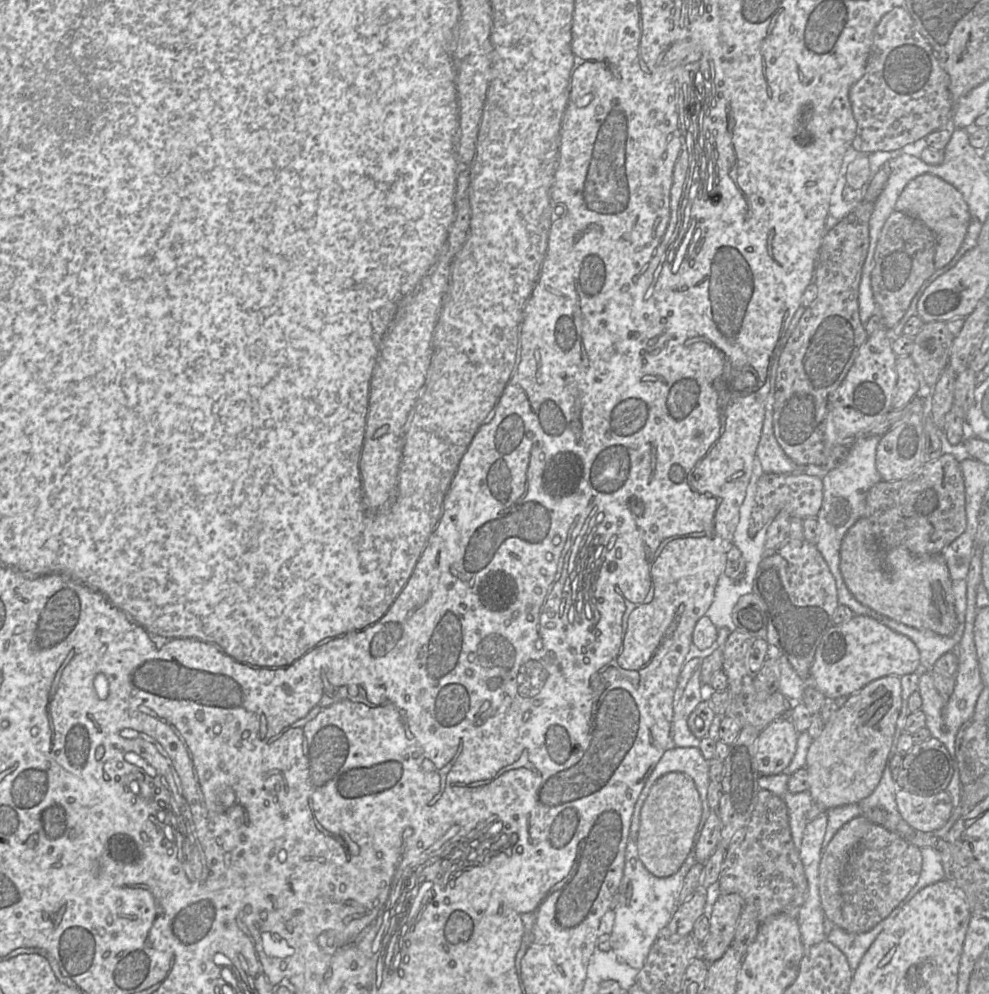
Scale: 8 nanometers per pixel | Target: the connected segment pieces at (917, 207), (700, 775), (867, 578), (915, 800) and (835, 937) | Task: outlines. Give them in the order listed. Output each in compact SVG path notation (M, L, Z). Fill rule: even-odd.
M920 175L904 188L896 201L895 210L915 216L934 232L937 239L934 257L936 269L951 262L965 239L970 223L968 205L955 187L935 175Z
M672 747L665 751L646 781L654 782L654 785L660 777L671 772L684 773L694 781L702 803L702 817L694 836L694 848L711 811L707 799L710 783L709 766L710 762L703 757L698 748Z
M863 516L842 540L840 571L854 598L875 612L921 631L941 636L955 632L957 617L951 579L940 554L915 555L904 548L883 549L876 542L871 520Z
M898 789L895 800L901 818L913 829L924 833L943 827L953 810L946 791L923 796Z
M901 902L889 916L864 933L850 933L839 927L833 927L827 935L827 941L836 946L846 956L850 968L854 971L876 937L894 922L904 905L905 902Z

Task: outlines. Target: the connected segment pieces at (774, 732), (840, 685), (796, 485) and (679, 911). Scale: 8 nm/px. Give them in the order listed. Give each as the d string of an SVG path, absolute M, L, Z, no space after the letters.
M789 719L770 723L756 739L756 769L760 775L782 774L797 746L798 732Z
M854 615L827 631L816 649L810 676L806 680L798 676L787 658L774 645L769 644L767 658L777 659L780 670L778 691L794 703L802 702L807 687L814 687L831 699L849 697L876 679L902 677L920 668L919 650L912 640L863 615Z
M763 474L756 483L754 506L751 513L749 534L754 537L762 528L767 527L780 513L787 512L791 518L816 518L823 503L823 481L808 474Z
M699 889L690 897L686 902L678 905L674 914L672 915L670 921L667 923L666 927L670 931L669 937L664 937L672 943L679 941L682 937L688 936L692 933L695 922L704 915L704 906L706 902L706 897L703 895Z

